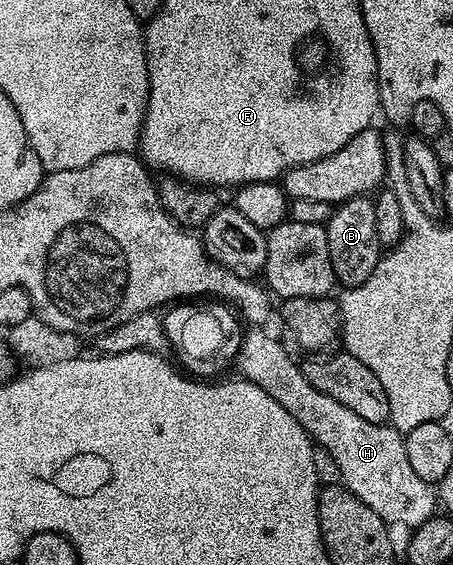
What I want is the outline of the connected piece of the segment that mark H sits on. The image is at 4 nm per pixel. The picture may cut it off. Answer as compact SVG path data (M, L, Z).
M261 327L248 328L242 334L241 346L235 358L235 366L238 373L244 380L251 381L261 387L266 394L289 411L295 419L301 423L308 433L308 436L322 449L329 453L335 463L341 477L340 482L346 486L351 493L357 495L367 506L372 507L377 515L381 515L383 521L389 525L399 523L407 525L409 529L425 522L437 511L437 495L430 482L422 480L410 466L409 455L406 454L404 436L394 426L390 424L379 425L370 423L363 419L361 415L354 414L349 407L333 399L327 392L318 391L313 383L306 379L302 366L285 347L284 342L276 339Z

